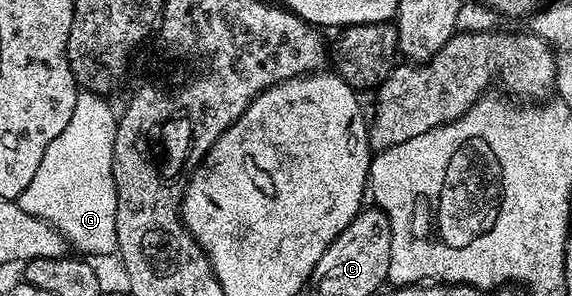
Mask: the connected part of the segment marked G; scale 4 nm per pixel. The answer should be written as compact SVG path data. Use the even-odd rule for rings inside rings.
M80 90L79 101L75 106L74 117L71 119L65 133L61 137L57 137L53 141L53 145L49 145L49 149L45 153L45 157L41 161L41 169L37 169L37 177L33 177L33 181L29 185L29 189L25 189L18 197L18 205L21 209L25 209L25 213L29 213L33 217L38 219L43 219L45 222L51 224L51 226L56 227L61 234L63 234L64 239L67 240L68 244L72 248L75 247L84 256L87 255L115 255L117 251L117 201L119 200L119 194L115 188L115 132L117 130L117 111L110 107L108 100L102 95L95 95L91 91Z

